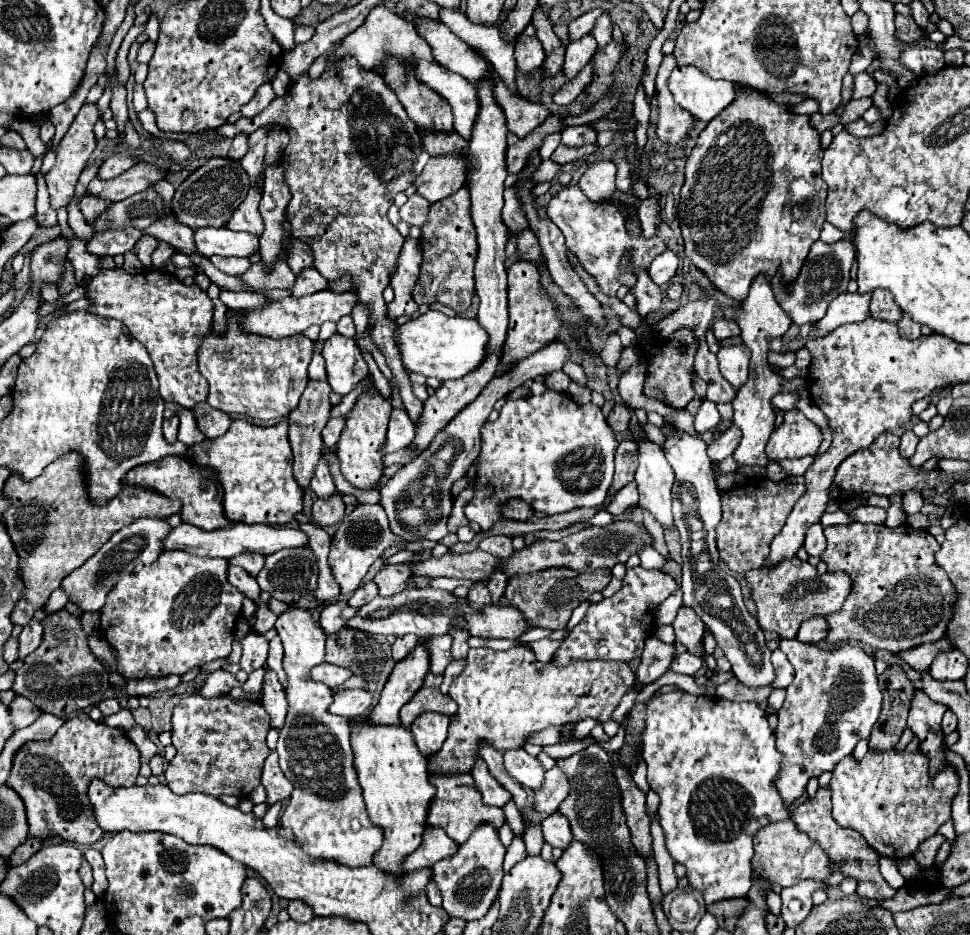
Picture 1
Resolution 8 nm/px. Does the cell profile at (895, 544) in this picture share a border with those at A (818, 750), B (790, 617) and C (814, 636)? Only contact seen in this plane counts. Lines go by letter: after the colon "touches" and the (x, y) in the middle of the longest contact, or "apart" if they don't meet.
A: touches (844, 643)
B: touches (848, 592)
C: touches (826, 625)

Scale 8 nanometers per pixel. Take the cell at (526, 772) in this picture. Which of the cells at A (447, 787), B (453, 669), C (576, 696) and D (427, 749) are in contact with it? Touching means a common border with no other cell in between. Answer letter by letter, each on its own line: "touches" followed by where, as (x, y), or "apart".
A: apart
B: apart
C: touches (512, 748)
D: apart

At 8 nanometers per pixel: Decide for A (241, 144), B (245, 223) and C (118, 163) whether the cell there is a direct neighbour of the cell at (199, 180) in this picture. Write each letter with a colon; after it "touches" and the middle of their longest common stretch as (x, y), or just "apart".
A: touches (233, 159)
B: touches (239, 204)
C: apart

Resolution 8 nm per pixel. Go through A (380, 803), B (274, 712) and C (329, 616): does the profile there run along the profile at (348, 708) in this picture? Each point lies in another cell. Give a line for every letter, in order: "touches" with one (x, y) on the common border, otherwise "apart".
A: touches (357, 717)
B: apart
C: apart

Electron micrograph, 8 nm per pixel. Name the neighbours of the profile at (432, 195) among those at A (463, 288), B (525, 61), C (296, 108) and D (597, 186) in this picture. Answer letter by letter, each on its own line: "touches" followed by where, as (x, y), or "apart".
A: touches (449, 195)
B: apart
C: touches (421, 171)
D: apart

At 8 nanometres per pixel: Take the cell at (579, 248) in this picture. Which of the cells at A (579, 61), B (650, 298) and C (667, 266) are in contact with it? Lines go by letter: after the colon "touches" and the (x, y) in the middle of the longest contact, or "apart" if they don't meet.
A: apart
B: touches (635, 280)
C: touches (656, 255)

